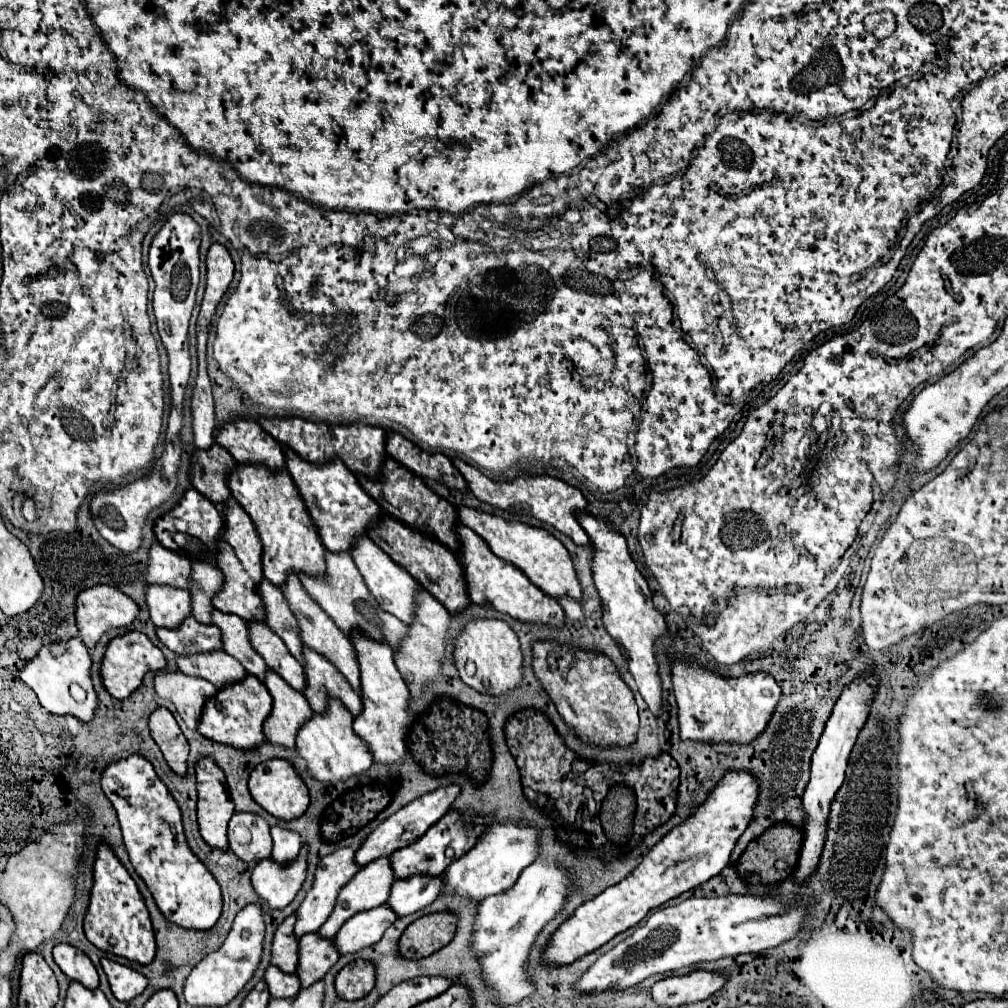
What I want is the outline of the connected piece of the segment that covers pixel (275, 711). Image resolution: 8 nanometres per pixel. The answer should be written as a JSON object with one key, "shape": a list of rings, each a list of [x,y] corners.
{"shape":[[[268,668],[264,678],[266,688],[272,694],[272,712],[264,722],[264,736],[272,744],[280,744],[284,748],[294,748],[296,732],[300,730],[302,722],[312,716],[312,708],[308,706],[302,692],[294,690],[280,674]]]}

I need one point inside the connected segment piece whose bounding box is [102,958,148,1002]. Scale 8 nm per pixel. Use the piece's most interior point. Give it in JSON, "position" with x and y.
{"position":[126,983]}

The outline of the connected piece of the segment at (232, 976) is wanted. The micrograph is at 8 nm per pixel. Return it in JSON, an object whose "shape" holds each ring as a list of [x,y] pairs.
{"shape":[[[248,904],[244,906],[236,918],[234,924],[224,940],[224,944],[208,954],[188,976],[184,986],[184,996],[190,1006],[224,1006],[228,1004],[242,988],[244,984],[254,976],[260,960],[262,960],[262,944],[264,944],[266,924],[262,918],[260,904]]]}

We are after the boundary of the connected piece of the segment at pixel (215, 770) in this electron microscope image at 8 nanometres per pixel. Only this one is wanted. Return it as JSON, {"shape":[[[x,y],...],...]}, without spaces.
{"shape":[[[208,756],[198,758],[198,762],[196,762],[196,782],[198,782],[198,824],[200,824],[200,834],[210,846],[226,850],[228,848],[226,830],[228,830],[228,820],[234,814],[234,804],[232,804],[232,798],[228,796],[226,786],[224,786],[224,782],[220,778],[224,778],[224,772],[216,766],[216,762],[212,758],[208,758]]]}

